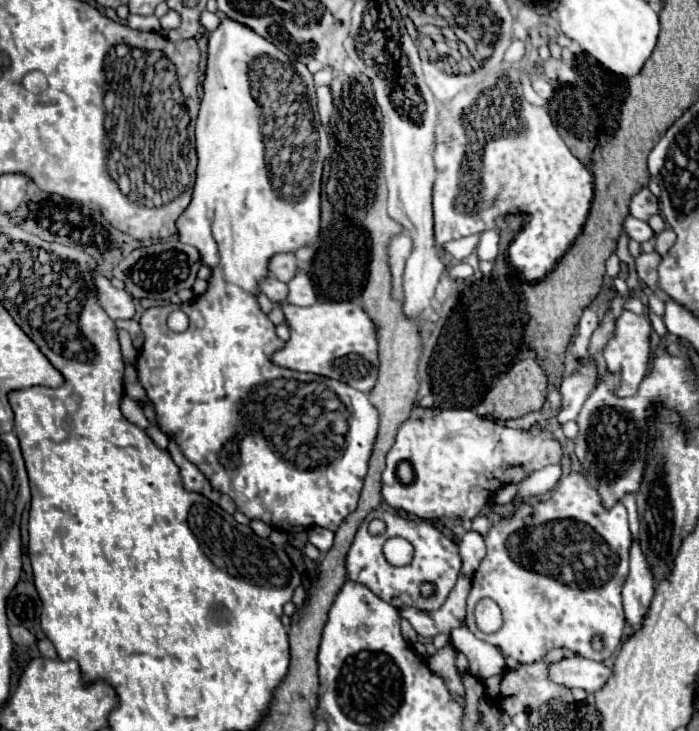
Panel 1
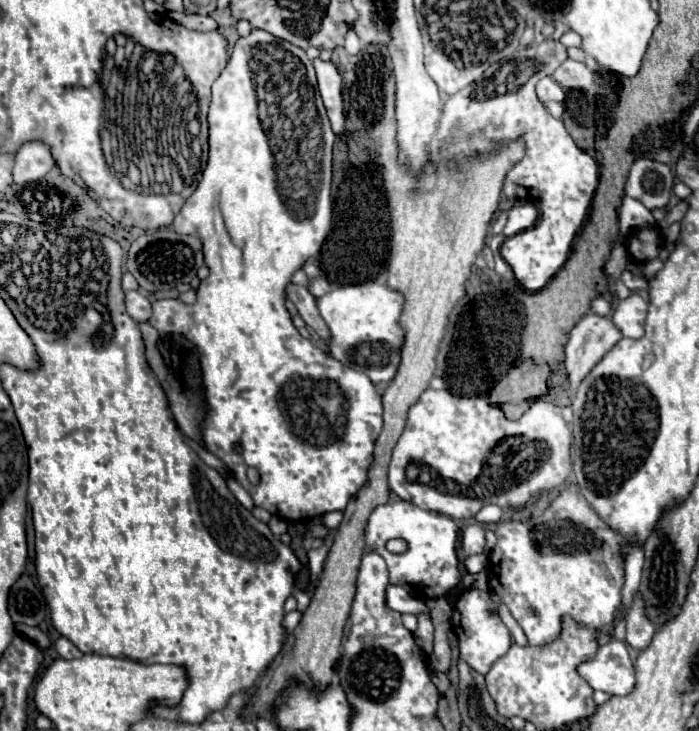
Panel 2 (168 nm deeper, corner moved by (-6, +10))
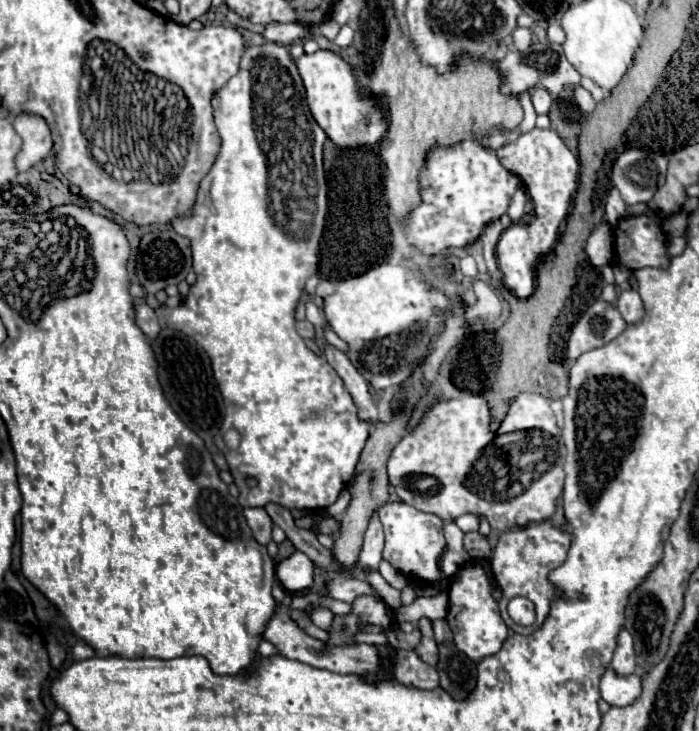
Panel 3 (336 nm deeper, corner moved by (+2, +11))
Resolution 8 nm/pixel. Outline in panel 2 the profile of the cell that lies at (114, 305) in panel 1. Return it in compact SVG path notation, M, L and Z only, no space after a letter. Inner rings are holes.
M138 291L126 293L126 309L134 321L148 321L152 317L152 303Z

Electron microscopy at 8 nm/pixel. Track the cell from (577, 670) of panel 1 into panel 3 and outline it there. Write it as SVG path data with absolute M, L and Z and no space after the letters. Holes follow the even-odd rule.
M606 668L600 678L600 694L610 706L628 706L640 696L640 676L620 676L612 668Z

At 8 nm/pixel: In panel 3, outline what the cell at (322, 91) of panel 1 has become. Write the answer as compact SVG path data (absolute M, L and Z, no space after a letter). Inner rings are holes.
M318 50L314 54L304 54L296 58L296 66L306 88L312 116L332 142L348 148L360 144L374 144L384 138L386 122L380 112L378 100L366 98L360 88L356 88L356 78L352 76L350 66L340 56L328 50Z

